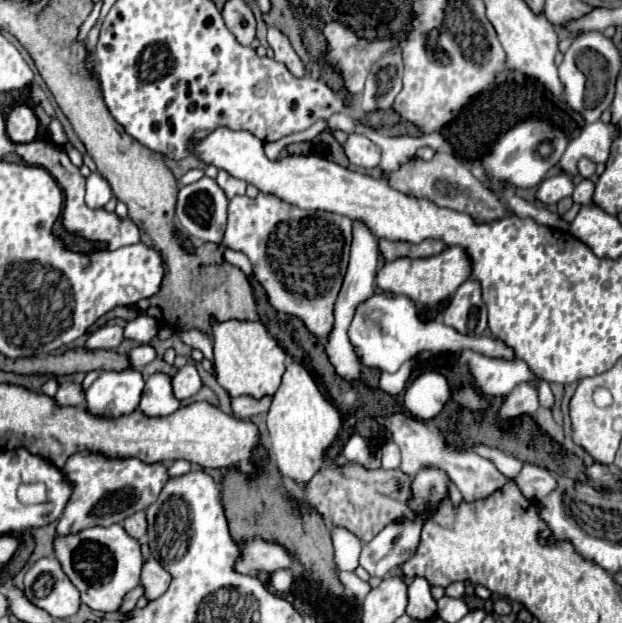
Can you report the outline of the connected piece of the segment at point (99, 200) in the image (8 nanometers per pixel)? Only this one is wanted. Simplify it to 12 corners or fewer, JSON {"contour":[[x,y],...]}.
{"contour":[[99,173],[87,177],[85,203],[103,207],[113,197],[107,179]]}

